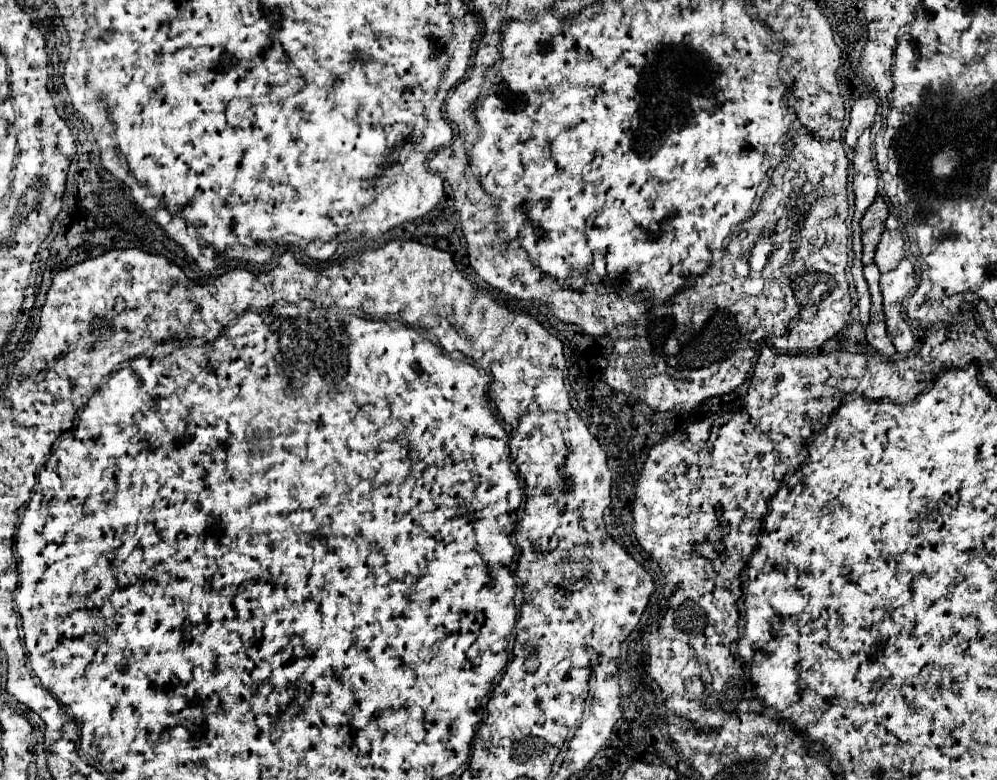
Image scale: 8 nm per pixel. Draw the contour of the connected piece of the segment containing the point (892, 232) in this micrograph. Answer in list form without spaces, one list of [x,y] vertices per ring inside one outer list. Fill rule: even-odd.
[[[889,215],[885,223],[885,231],[881,235],[881,241],[875,251],[875,265],[881,273],[887,273],[899,265],[903,259],[903,237],[897,225],[897,219]]]

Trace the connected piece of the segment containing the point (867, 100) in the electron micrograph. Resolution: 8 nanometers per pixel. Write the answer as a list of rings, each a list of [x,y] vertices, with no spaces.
[[[863,95],[853,101],[851,111],[849,111],[849,127],[847,127],[847,135],[845,135],[845,143],[851,149],[855,149],[861,133],[875,123],[875,111],[877,111],[877,103],[869,95]]]

